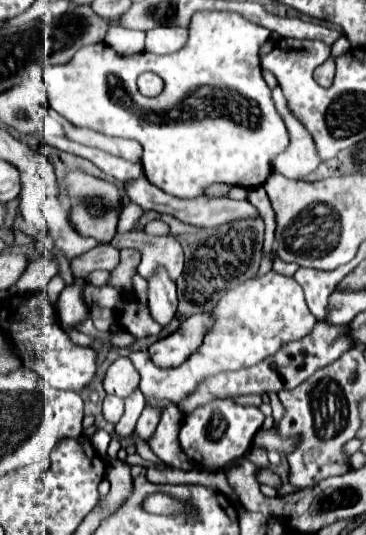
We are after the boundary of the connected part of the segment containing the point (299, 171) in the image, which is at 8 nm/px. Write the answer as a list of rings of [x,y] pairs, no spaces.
[[[278,87],[272,91],[272,99],[276,111],[282,115],[286,123],[288,137],[290,137],[288,147],[272,159],[274,171],[282,173],[288,179],[302,179],[304,175],[312,173],[320,165],[320,159],[316,159],[316,149],[312,147],[312,137],[308,135],[308,131],[304,131],[304,127],[296,121],[296,117],[290,115],[286,107],[286,99]]]

